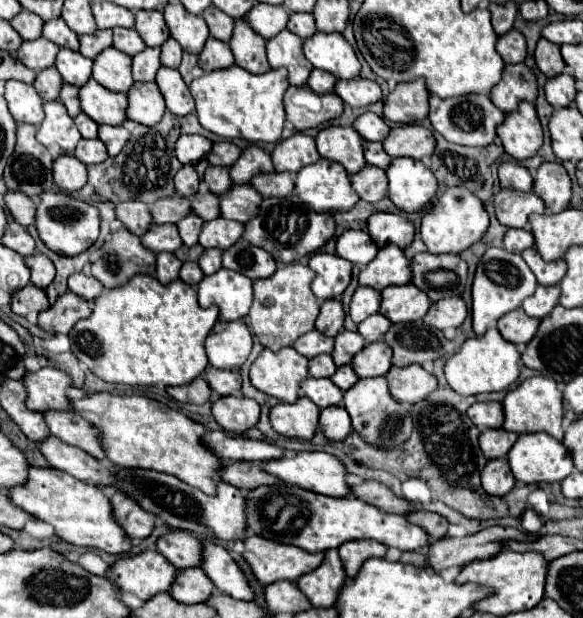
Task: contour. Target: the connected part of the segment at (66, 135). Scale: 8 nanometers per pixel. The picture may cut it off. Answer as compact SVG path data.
M49 101L43 105L43 109L45 109L45 119L37 129L37 141L45 147L59 145L65 153L73 153L81 135L73 119L67 115L65 105L61 101Z

